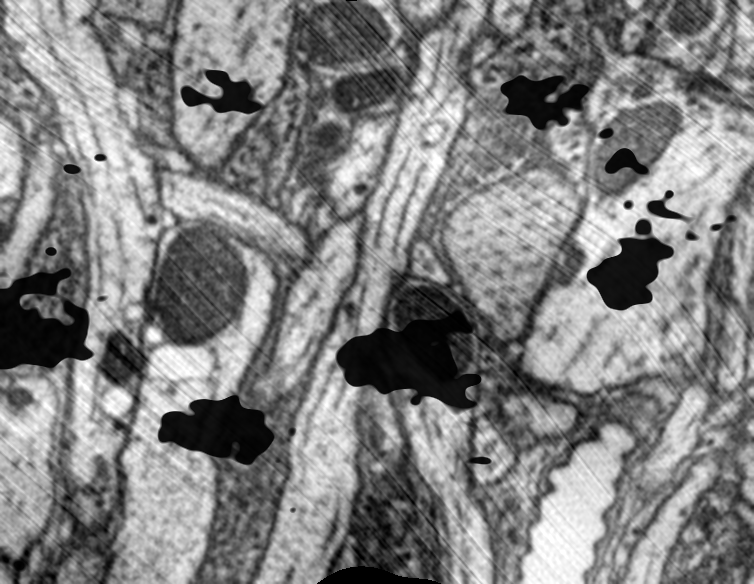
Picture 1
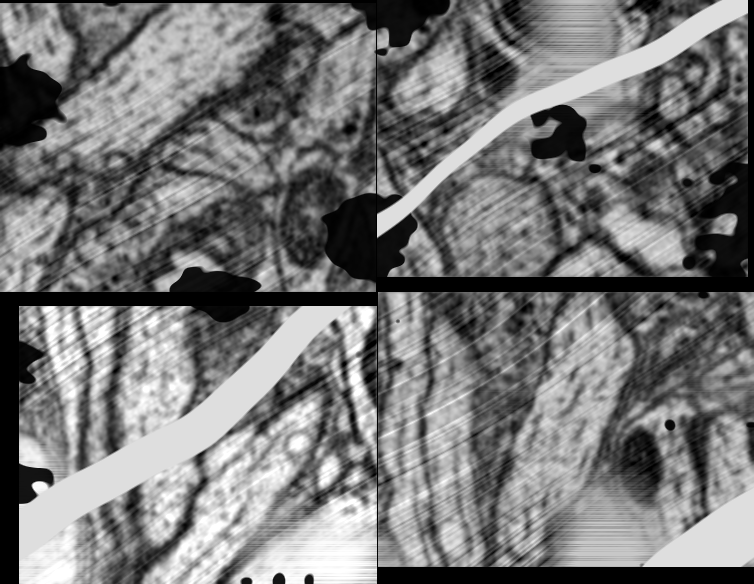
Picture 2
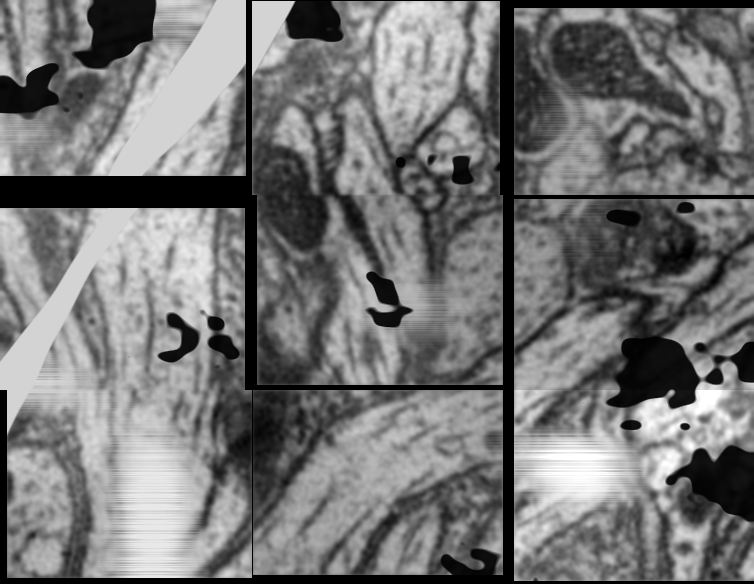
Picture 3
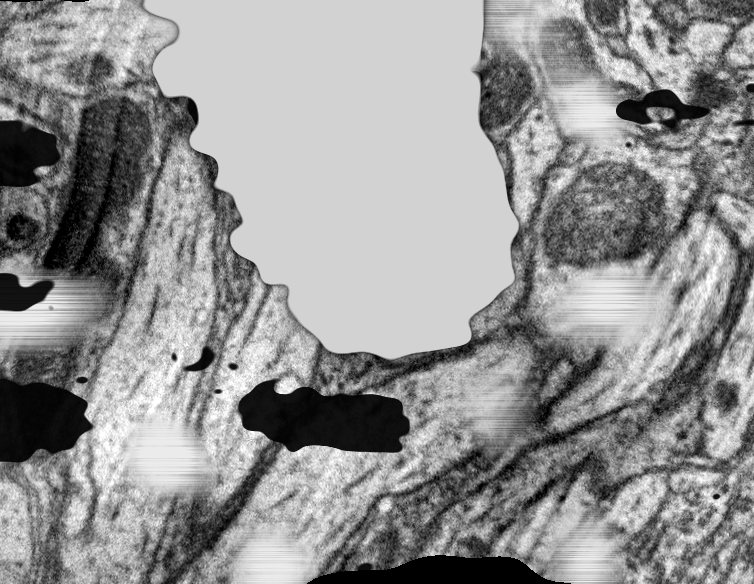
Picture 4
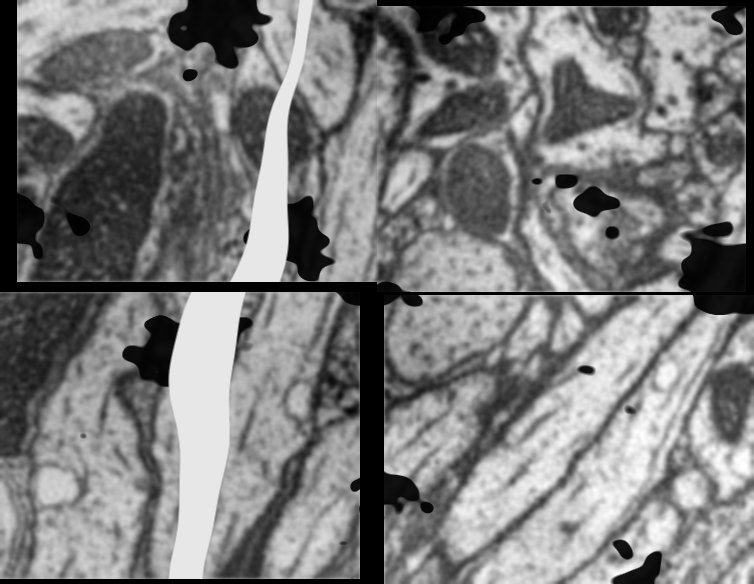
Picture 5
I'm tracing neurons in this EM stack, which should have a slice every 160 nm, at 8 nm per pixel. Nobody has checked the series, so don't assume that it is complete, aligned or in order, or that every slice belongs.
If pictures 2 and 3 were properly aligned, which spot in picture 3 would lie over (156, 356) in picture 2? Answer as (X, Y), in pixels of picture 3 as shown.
(153, 376)

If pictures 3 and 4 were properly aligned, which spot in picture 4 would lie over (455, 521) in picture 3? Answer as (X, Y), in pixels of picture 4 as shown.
(437, 525)

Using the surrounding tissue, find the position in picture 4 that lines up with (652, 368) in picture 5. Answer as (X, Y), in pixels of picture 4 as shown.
(643, 383)

